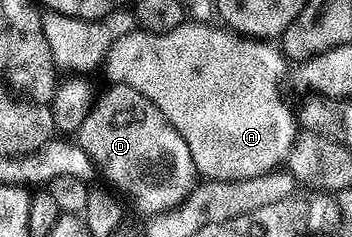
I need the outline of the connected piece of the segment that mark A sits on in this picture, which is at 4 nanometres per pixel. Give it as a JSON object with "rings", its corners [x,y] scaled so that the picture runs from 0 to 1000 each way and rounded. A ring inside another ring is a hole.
{"rings":[[[523,84],[517,105],[491,114],[491,131],[469,131],[466,139],[375,131],[349,148],[315,207],[313,232],[301,249],[298,295],[304,291],[307,325],[301,338],[315,350],[364,359],[389,384],[401,384],[401,401],[420,409],[449,451],[457,485],[469,485],[469,502],[480,502],[480,519],[491,519],[491,536],[503,536],[503,557],[514,570],[514,586],[526,586],[526,608],[537,616],[537,654],[548,654],[554,726],[568,751],[594,764],[719,755],[730,738],[753,738],[795,709],[830,658],[844,582],[841,464],[835,460],[832,468],[815,447],[815,426],[804,414],[804,376],[793,363],[804,342],[804,321],[815,308],[815,287],[821,287],[815,245],[804,236],[784,194],[781,207],[770,194],[778,186],[767,169],[693,156],[690,143],[670,139],[642,114],[625,114],[619,101],[611,101],[614,110],[585,105],[577,89],[543,84]]]}

